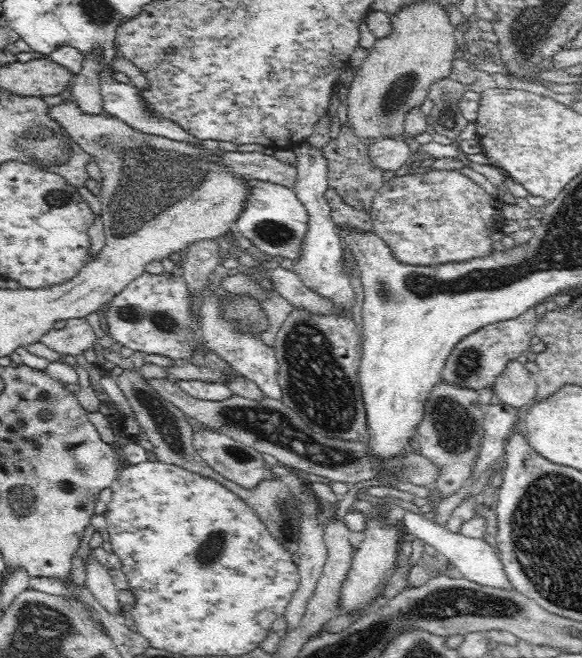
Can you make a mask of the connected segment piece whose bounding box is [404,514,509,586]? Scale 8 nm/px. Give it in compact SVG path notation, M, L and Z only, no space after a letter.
M420 514L416 518L414 516L405 516L404 524L406 536L418 537L424 543L437 549L444 559L450 561L456 567L458 576L480 584L489 584L490 586L509 586L508 579L502 576L501 565L498 564L494 550L488 547L487 542L483 539L468 538L460 533L451 533L444 530L444 526L433 523L426 516L422 518Z

